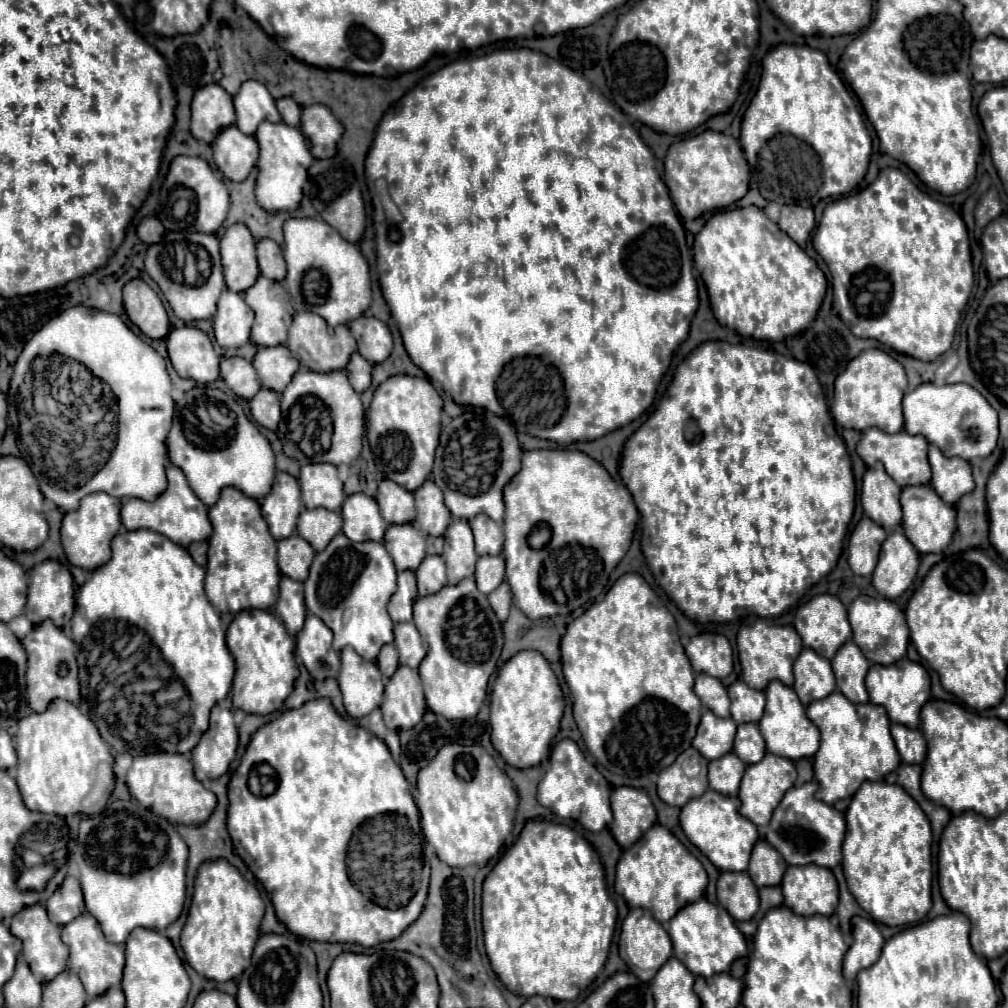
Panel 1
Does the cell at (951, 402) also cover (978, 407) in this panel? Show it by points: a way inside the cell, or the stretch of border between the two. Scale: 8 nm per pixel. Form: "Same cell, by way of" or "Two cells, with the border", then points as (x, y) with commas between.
Same cell, by way of (964, 390)

